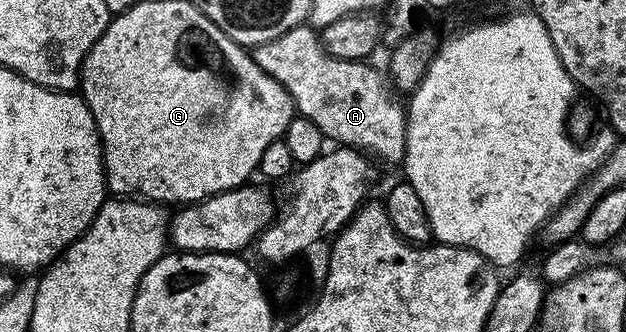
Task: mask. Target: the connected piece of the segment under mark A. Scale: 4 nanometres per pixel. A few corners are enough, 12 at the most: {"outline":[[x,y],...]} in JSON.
{"outline":[[309,25],[252,48],[326,140],[404,160],[384,70],[331,57]]}

